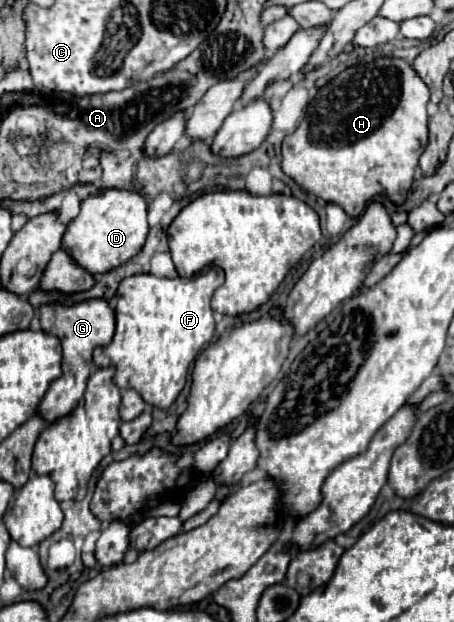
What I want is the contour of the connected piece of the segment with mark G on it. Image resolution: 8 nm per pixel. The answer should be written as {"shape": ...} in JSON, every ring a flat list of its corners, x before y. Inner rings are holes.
{"shape":[[93,299,93,301,83,301,73,307,61,307,61,305,43,305,39,309,39,319,41,319,41,329,49,335,59,337,61,347,63,347,63,377,51,383,47,389,43,401,37,407,37,415,45,423,55,423,61,417,67,417,73,413,77,403,81,401,87,379,91,375,91,353,95,347,109,345,113,339,115,331,115,313,111,311,109,303,103,299]]}

